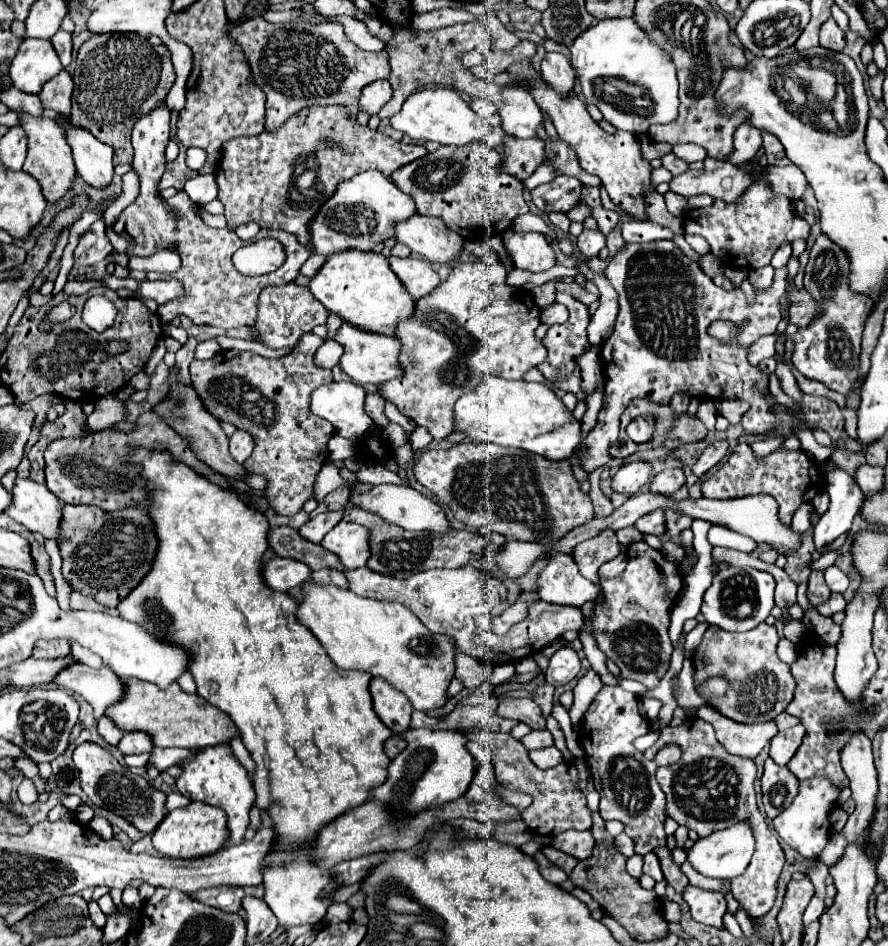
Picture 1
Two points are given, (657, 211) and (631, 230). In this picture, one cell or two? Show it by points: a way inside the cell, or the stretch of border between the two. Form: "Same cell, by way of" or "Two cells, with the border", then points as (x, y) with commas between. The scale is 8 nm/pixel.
Two cells, with the border (649, 220), (652, 220), (654, 223), (659, 223), (660, 225), (662, 225), (662, 227), (667, 227), (668, 229), (671, 229), (675, 234)

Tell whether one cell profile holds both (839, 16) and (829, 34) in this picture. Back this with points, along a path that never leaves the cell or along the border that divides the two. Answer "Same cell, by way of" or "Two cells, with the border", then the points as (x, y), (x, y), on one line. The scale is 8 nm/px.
Two cells, with the border (831, 17), (833, 17), (837, 25), (845, 32), (845, 34)

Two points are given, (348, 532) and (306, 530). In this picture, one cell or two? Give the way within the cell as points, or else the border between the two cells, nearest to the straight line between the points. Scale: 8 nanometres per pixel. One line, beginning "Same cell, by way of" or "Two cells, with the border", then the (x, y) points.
Two cells, with the border (322, 544), (324, 537), (341, 520), (343, 520)

